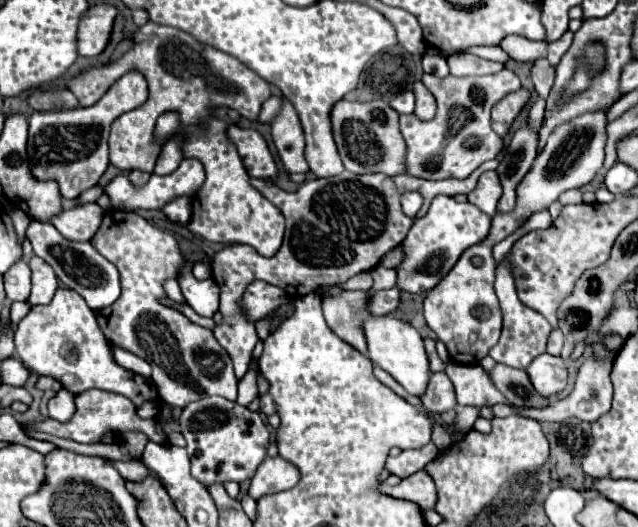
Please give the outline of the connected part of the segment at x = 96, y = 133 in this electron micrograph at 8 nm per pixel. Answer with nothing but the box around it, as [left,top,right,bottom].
[28,70,148,198]

